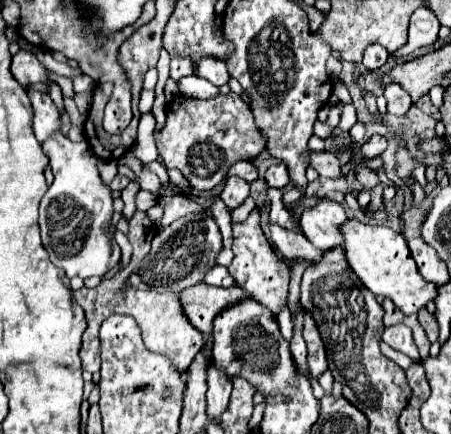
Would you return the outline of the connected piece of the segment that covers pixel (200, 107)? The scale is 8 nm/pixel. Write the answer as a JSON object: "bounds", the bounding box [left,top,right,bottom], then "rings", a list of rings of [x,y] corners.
{"bounds":[154,93,266,189],"rings":[[[236,93],[212,99],[174,97],[166,107],[164,127],[154,131],[154,141],[166,169],[180,169],[194,189],[216,187],[236,161],[250,161],[266,147],[246,101]]]}

